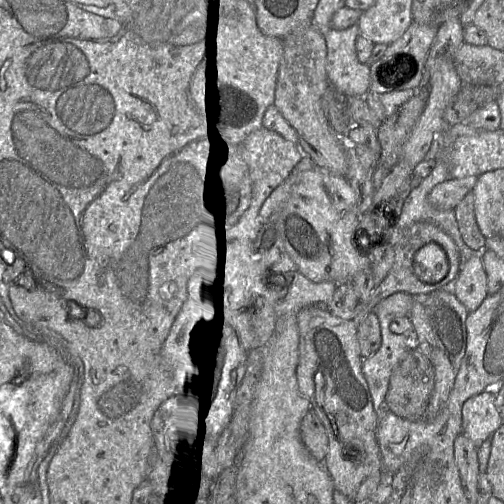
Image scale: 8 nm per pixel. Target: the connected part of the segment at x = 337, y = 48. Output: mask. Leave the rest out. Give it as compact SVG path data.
M356 23L344 30L320 28L327 44L327 74L330 84L347 97L365 97L370 90L370 65L361 63L356 53L356 40L361 36L359 24Z

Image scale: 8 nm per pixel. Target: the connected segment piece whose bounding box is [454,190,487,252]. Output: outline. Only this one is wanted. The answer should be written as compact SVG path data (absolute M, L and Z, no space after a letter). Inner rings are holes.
M470 191L454 209L458 228L463 242L473 251L482 252L486 248L486 238L476 221L474 209L475 197Z

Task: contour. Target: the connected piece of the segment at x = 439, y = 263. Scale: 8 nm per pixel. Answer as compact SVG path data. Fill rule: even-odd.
M436 243L423 246L414 256L416 277L426 284L440 282L449 271L449 260L444 249Z

